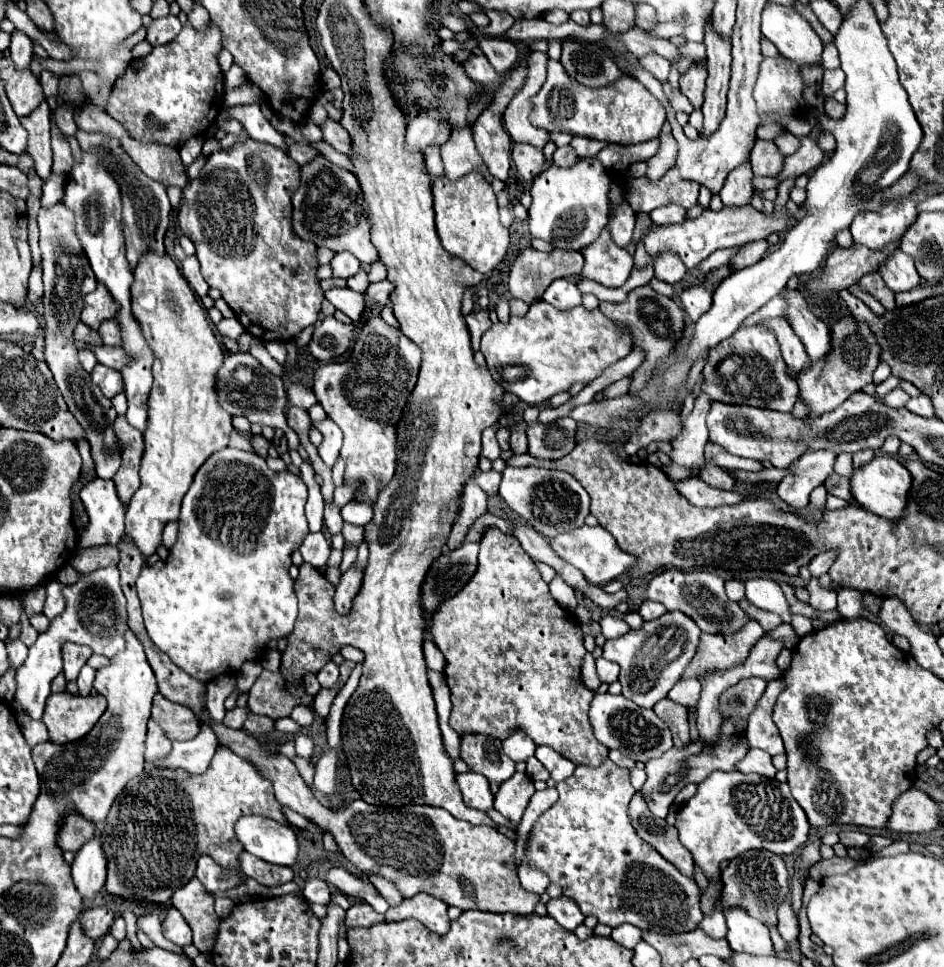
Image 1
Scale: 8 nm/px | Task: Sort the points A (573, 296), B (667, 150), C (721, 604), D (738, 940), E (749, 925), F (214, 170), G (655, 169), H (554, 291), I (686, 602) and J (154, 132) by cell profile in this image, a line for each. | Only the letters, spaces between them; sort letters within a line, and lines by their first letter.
A H
B G
C I
D E
F
J

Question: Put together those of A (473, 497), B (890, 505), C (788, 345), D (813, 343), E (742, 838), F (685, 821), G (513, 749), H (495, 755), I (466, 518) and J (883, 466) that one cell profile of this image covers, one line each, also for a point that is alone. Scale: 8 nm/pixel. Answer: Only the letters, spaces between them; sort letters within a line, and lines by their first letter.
A I
B J
C
D
E F
G
H

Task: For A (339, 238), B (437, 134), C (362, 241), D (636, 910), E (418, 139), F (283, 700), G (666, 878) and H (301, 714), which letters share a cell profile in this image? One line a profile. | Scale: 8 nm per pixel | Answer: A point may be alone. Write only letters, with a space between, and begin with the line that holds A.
A C
B E
D G
F
H

